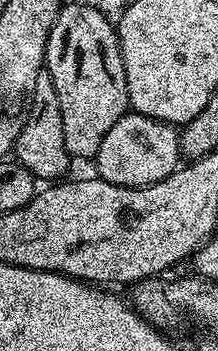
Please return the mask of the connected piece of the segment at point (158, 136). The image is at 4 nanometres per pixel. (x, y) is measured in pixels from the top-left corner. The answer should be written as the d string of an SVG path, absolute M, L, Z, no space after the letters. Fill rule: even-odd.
M127 112L112 124L112 128L108 128L108 136L104 136L98 153L92 159L93 165L98 165L97 177L117 186L147 186L164 180L180 165L179 135L169 122Z

